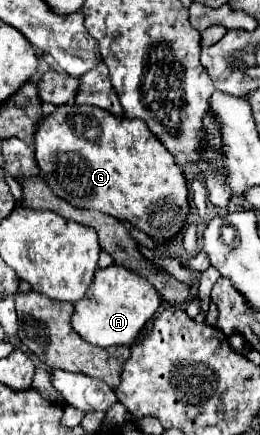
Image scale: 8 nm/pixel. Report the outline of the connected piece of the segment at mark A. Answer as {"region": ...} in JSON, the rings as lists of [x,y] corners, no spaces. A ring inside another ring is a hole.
{"region":[[[110,265],[106,269],[96,271],[90,289],[86,291],[86,297],[74,303],[72,327],[84,341],[96,347],[132,345],[144,325],[154,317],[158,307],[160,295],[144,277],[120,265]]]}

